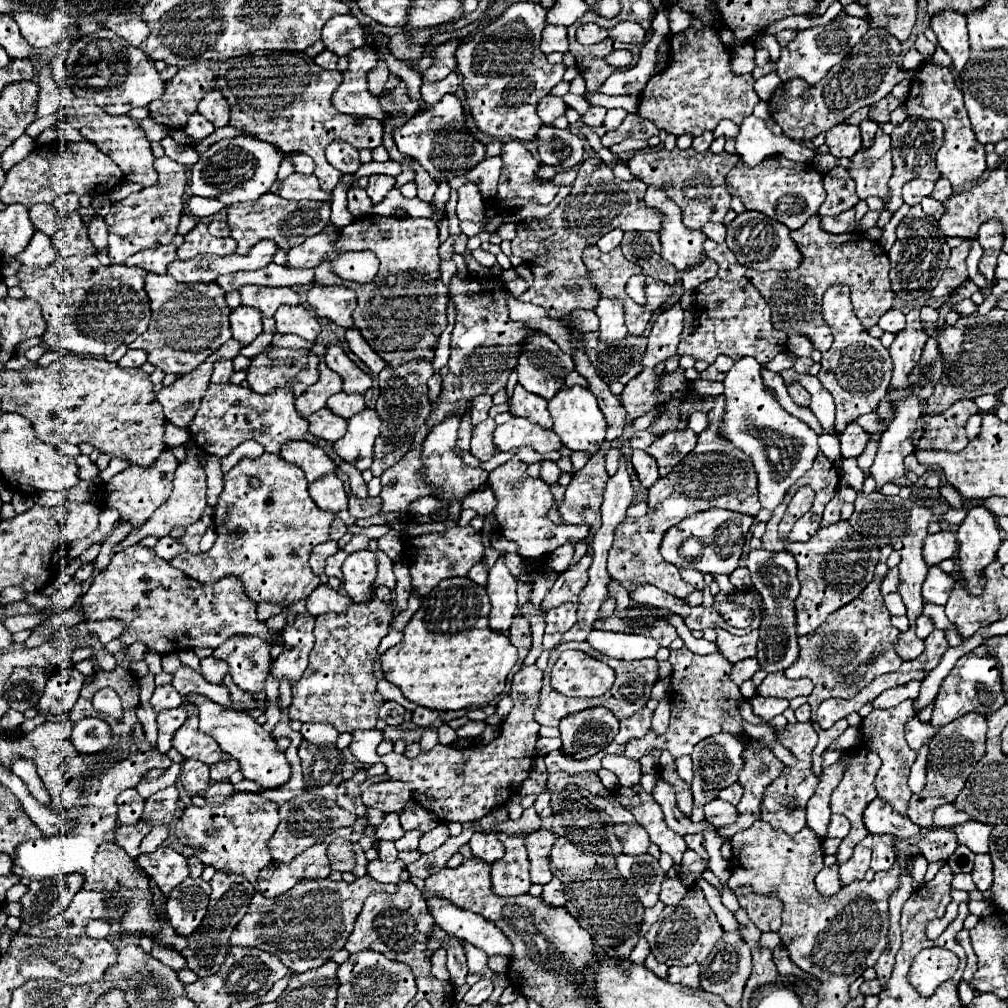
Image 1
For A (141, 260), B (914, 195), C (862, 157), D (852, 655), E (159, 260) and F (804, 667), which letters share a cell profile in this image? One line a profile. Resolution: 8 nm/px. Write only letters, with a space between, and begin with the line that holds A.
A E
B
C
D F

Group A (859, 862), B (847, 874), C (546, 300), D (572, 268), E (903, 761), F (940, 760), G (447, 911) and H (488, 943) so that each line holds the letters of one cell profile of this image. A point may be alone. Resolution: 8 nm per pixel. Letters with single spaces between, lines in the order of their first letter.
A B
C D
E
F
G H

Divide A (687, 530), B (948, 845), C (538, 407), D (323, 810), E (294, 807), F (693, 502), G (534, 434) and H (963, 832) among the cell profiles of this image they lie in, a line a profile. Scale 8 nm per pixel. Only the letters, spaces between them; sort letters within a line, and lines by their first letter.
A
B
C
D E
F
G
H

